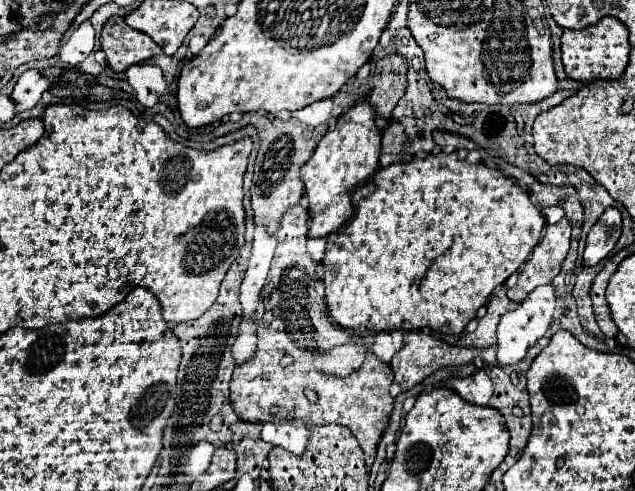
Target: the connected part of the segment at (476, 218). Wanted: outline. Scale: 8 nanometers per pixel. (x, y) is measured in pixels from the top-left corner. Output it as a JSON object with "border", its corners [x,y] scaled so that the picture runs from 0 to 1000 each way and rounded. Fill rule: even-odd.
{"border":[[[691,310],[688,318],[682,318],[682,314],[676,314],[672,322],[650,322],[644,334],[635,334],[635,330],[628,330],[628,334],[616,334],[616,338],[609,338],[609,342],[600,342],[600,346],[594,346],[591,350],[591,358],[575,375],[575,379],[569,379],[559,395],[556,395],[556,440],[553,440],[553,448],[537,464],[537,468],[531,468],[531,473],[521,473],[518,477],[518,493],[515,493],[515,509],[512,509],[512,521],[509,521],[509,530],[506,530],[506,538],[509,538],[509,574],[512,574],[512,615],[515,615],[515,631],[518,631],[518,644],[528,652],[528,660],[534,660],[537,668],[543,668],[543,672],[591,672],[591,676],[619,676],[619,672],[663,672],[663,668],[676,668],[676,672],[685,672],[685,676],[701,676],[701,672],[707,672],[707,680],[726,680],[729,672],[732,672],[732,664],[735,664],[735,656],[739,652],[745,652],[748,644],[751,644],[751,635],[754,635],[754,627],[757,623],[764,623],[767,619],[767,611],[770,611],[770,603],[773,603],[773,595],[780,591],[780,582],[786,582],[786,578],[792,578],[808,554],[814,554],[817,550],[817,542],[830,530],[830,521],[833,521],[833,513],[852,493],[852,477],[855,477],[855,460],[858,460],[858,448],[855,448],[855,440],[852,440],[852,428],[843,420],[843,415],[836,415],[836,407],[833,407],[833,395],[827,391],[827,387],[820,387],[817,379],[811,379],[811,371],[808,367],[802,367],[802,363],[795,363],[786,346],[780,346],[780,342],[767,342],[767,338],[761,338],[761,334],[735,334],[735,330],[729,330],[729,326],[723,326],[720,322],[720,310],[710,310],[710,314],[701,314],[701,310]]]}

